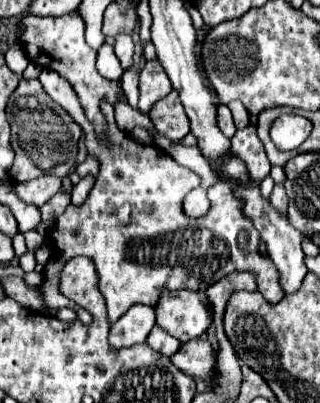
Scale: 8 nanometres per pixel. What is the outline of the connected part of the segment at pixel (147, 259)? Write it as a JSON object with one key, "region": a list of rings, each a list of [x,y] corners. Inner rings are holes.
{"region":[[[42,71],[38,75],[44,91],[68,111],[68,115],[82,127],[86,135],[86,151],[98,159],[100,163],[100,175],[96,179],[94,189],[90,191],[88,199],[84,205],[74,207],[70,205],[56,221],[54,225],[54,243],[60,249],[60,257],[76,257],[76,255],[86,255],[92,257],[98,269],[100,277],[100,291],[106,297],[106,307],[108,307],[108,321],[116,323],[128,307],[142,303],[142,305],[156,305],[160,299],[162,289],[192,289],[192,291],[206,291],[210,285],[214,285],[218,279],[226,277],[228,273],[234,271],[252,271],[258,277],[258,290],[270,303],[278,303],[284,296],[284,292],[279,284],[279,273],[270,259],[264,259],[258,253],[258,243],[260,235],[254,229],[254,225],[242,215],[242,203],[234,197],[232,181],[218,181],[212,189],[208,189],[208,199],[210,199],[210,209],[204,217],[188,217],[182,209],[182,201],[186,197],[186,191],[192,191],[200,185],[200,177],[190,171],[188,167],[178,165],[166,151],[162,151],[156,145],[140,145],[136,143],[128,133],[120,131],[114,119],[114,111],[108,103],[102,103],[100,109],[108,119],[108,139],[110,147],[104,149],[98,145],[96,135],[92,131],[90,121],[82,113],[80,101],[76,99],[76,93],[72,91],[70,83],[64,81],[60,75],[54,71]],[[246,231],[248,233],[248,247],[246,251],[238,247],[238,233]]]}

